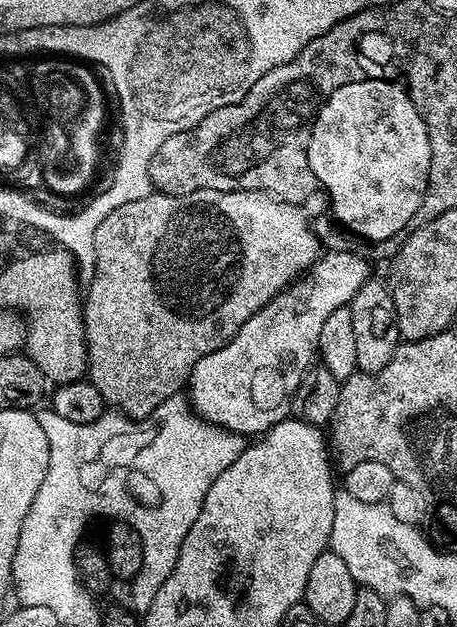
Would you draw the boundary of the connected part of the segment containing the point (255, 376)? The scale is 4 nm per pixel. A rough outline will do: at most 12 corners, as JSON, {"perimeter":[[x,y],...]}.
{"perimeter":[[335,250],[197,360],[192,410],[262,436],[369,281]]}

